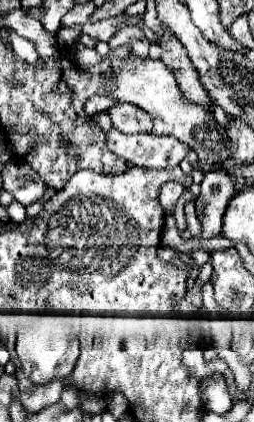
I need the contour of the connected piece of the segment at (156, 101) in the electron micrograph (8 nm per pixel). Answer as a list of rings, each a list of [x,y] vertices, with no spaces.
[[[130,53],[126,65],[120,69],[114,69],[114,73],[116,73],[116,83],[108,83],[108,81],[104,83],[106,95],[118,103],[132,103],[144,109],[146,113],[150,113],[150,117],[154,119],[153,133],[158,136],[174,135],[178,141],[194,149],[200,161],[208,161],[208,163],[226,161],[228,157],[226,131],[202,107],[188,103],[180,95],[176,77],[168,71],[168,67],[164,67],[164,63],[156,59],[148,59],[148,57],[142,59]]]

